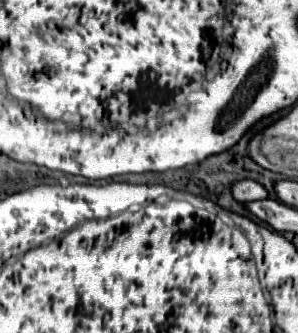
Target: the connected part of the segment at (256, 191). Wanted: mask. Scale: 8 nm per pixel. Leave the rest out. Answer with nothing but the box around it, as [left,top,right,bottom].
[231,180,267,202]

